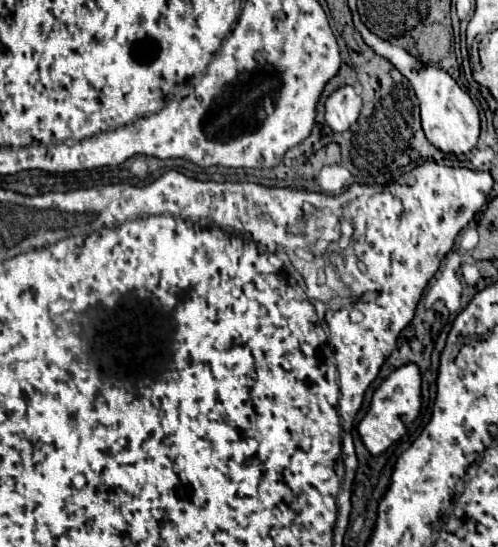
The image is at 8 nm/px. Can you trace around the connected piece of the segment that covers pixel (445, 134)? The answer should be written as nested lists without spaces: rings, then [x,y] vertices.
[[[355,16],[355,24],[357,24],[357,30],[361,32],[363,40],[379,56],[385,56],[387,60],[391,60],[397,66],[397,70],[411,82],[411,86],[419,98],[421,122],[423,122],[423,132],[425,132],[427,140],[433,146],[437,146],[441,152],[451,152],[451,154],[469,152],[479,138],[479,110],[477,110],[475,102],[471,100],[471,96],[441,66],[425,64],[419,58],[415,58],[413,54],[409,54],[407,50],[401,50],[401,46],[393,46],[391,42],[385,42],[383,38],[369,34],[367,28],[363,26],[363,22],[357,20],[357,16]]]

